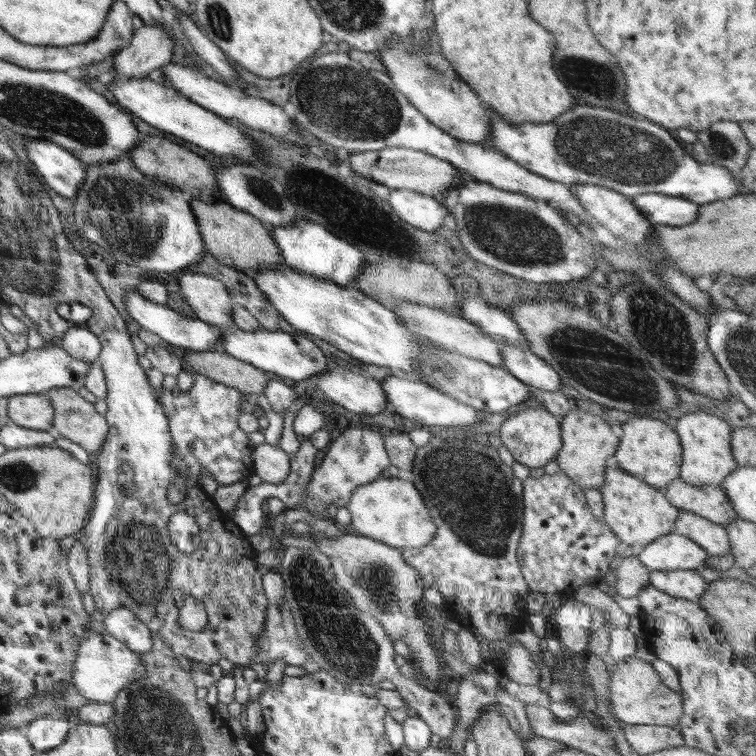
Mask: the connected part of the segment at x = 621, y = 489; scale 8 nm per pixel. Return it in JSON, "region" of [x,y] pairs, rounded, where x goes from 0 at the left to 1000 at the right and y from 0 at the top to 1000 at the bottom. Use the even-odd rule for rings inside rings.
{"region":[[[811,610],[802,616],[799,639],[792,649],[799,665],[800,693],[821,716],[823,725],[836,722],[843,730],[870,712],[889,705],[889,697],[894,694],[897,687],[898,672],[886,667],[873,647],[833,628],[833,624],[820,620]]]}

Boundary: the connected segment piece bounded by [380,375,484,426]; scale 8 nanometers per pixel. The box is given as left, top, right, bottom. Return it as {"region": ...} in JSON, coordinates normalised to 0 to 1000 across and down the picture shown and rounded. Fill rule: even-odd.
{"region":[[[517,496],[503,505],[511,520],[516,544],[524,545],[533,553],[550,556],[563,563],[627,563],[639,558],[639,546],[620,534],[603,529],[590,520],[582,519],[561,504],[542,504]]]}

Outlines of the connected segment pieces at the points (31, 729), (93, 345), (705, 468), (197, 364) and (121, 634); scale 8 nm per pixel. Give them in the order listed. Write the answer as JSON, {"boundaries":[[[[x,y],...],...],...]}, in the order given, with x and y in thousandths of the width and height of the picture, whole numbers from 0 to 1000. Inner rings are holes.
{"boundaries":[[[[60,947],[38,955],[32,964],[44,988],[54,995],[69,992],[85,983],[95,959],[95,951]]],[[[106,429],[87,438],[77,454],[103,476],[123,479],[130,476],[134,468],[134,452],[130,446]]],[[[937,542],[906,548],[897,554],[894,571],[903,594],[899,632],[905,639],[918,644],[952,643],[974,623],[974,608],[967,598],[968,565],[955,552],[939,549]]],[[[296,464],[238,466],[238,475],[242,483],[251,483],[262,495],[323,520],[347,520],[357,503],[352,491]]],[[[172,804],[147,807],[136,820],[140,835],[180,864],[196,862],[200,856],[200,833]]]]}

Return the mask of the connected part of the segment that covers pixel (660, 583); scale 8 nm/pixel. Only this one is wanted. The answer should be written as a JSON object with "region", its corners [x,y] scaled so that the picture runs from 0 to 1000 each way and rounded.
{"region":[[[921,754],[858,755],[862,776],[897,792],[922,798],[931,787],[937,770]]]}

